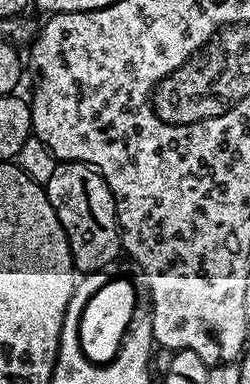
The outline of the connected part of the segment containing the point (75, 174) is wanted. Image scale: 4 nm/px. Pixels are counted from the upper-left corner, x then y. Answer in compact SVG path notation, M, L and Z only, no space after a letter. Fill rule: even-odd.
M66 160L58 163L55 174L51 174L43 187L67 234L74 269L81 274L105 272L108 264L123 252L115 198L107 182L97 173L96 168Z

